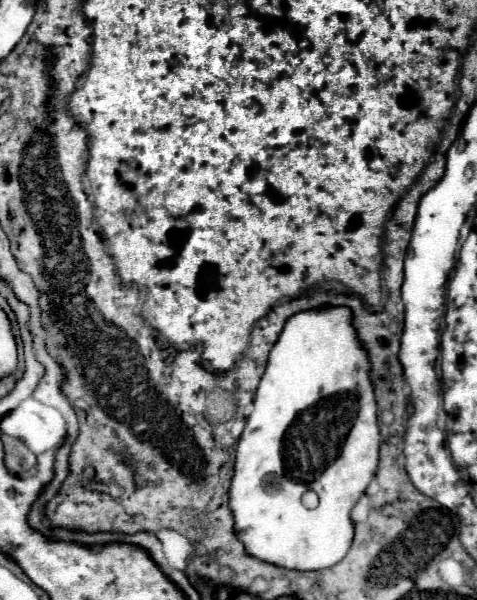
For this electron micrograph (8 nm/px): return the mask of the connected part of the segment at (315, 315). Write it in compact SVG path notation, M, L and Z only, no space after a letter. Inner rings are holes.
M322 306L322 308L312 308L312 310L302 310L296 312L288 322L284 324L284 330L270 350L268 366L266 372L260 380L256 398L254 398L254 408L248 416L246 428L238 440L236 446L236 464L234 464L234 478L232 478L232 490L230 490L230 510L234 514L236 522L236 534L240 542L244 542L248 554L272 562L276 566L284 566L290 570L324 570L334 564L338 564L346 552L352 546L354 538L354 522L350 518L352 508L356 506L358 498L366 492L368 484L372 482L376 468L378 468L378 450L380 450L380 428L378 428L378 414L376 414L376 396L374 396L374 382L372 382L372 362L368 356L366 346L358 338L358 332L354 328L354 316L348 306ZM306 490L314 490L320 498L318 508L310 510L302 504L302 494Z

